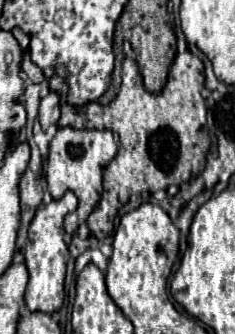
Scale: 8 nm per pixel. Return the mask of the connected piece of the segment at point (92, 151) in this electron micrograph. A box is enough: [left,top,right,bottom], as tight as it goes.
[46,127,118,223]

